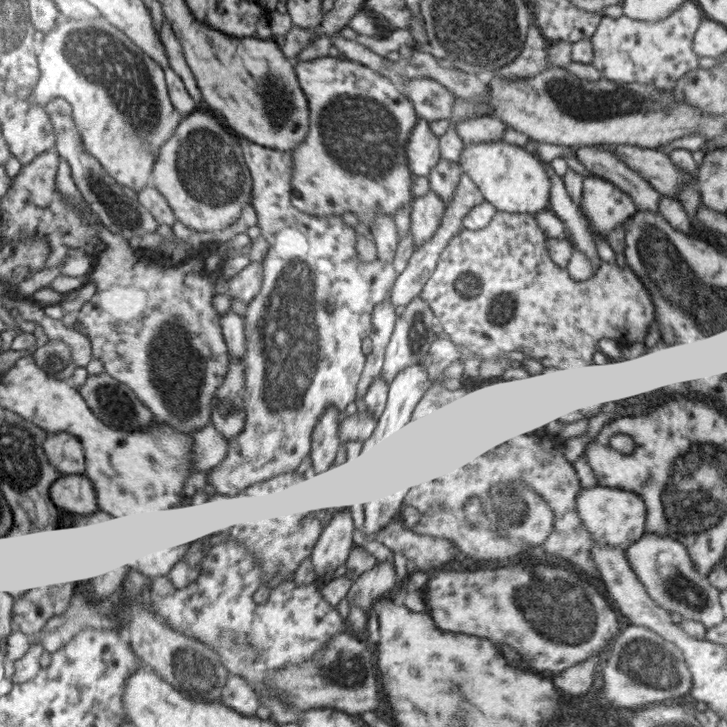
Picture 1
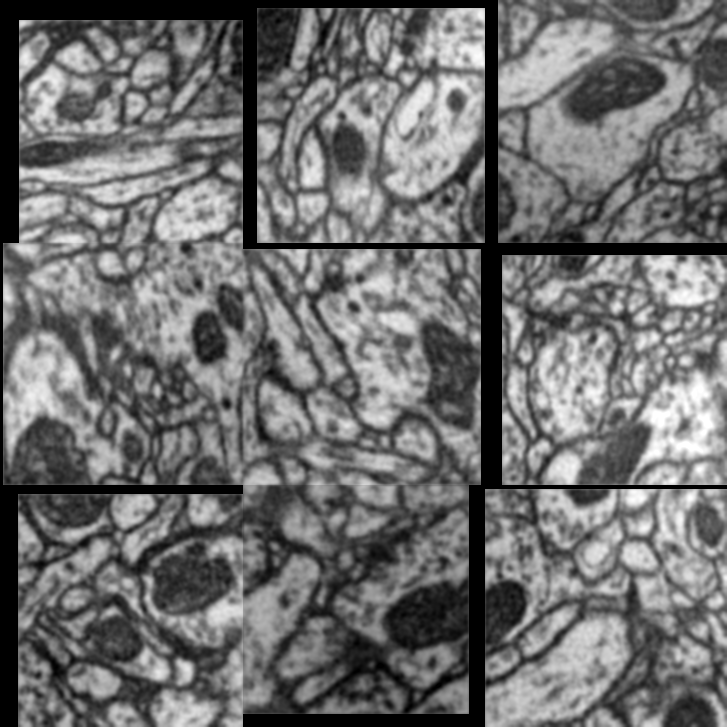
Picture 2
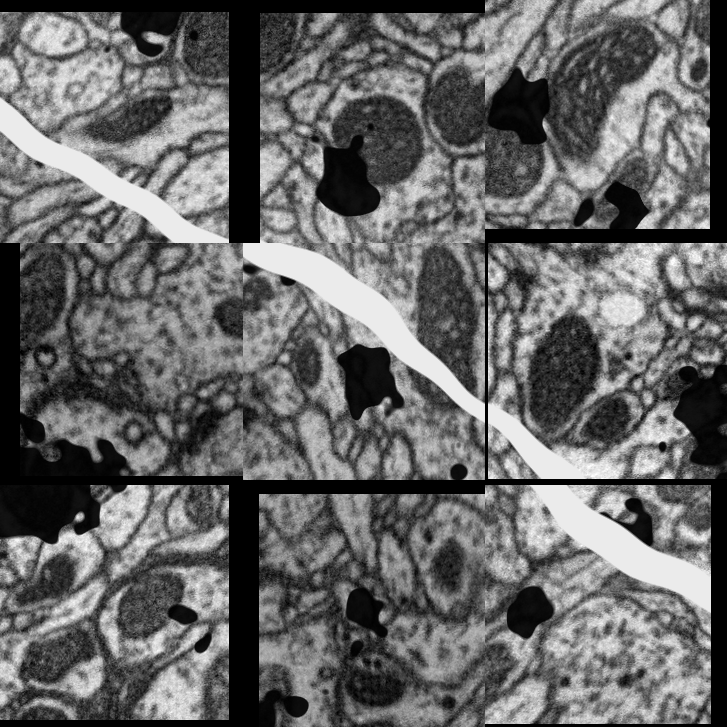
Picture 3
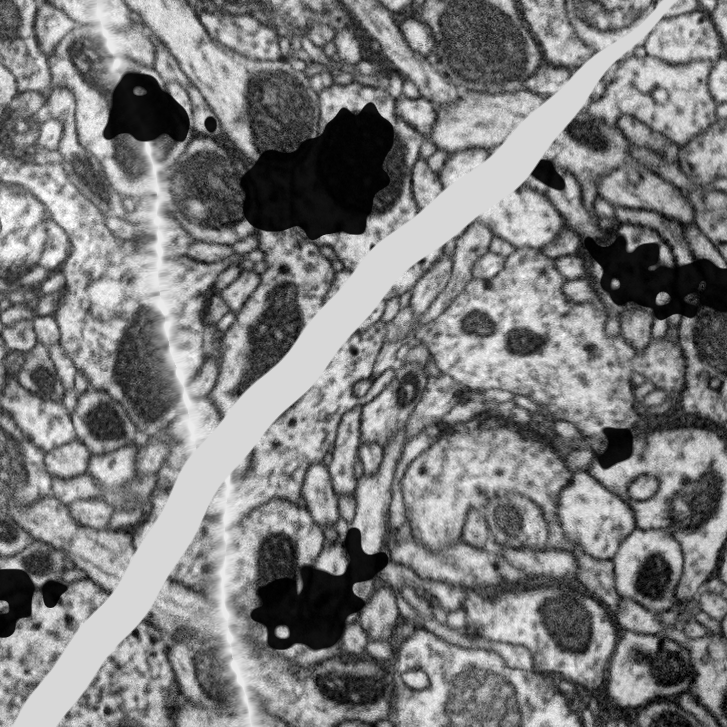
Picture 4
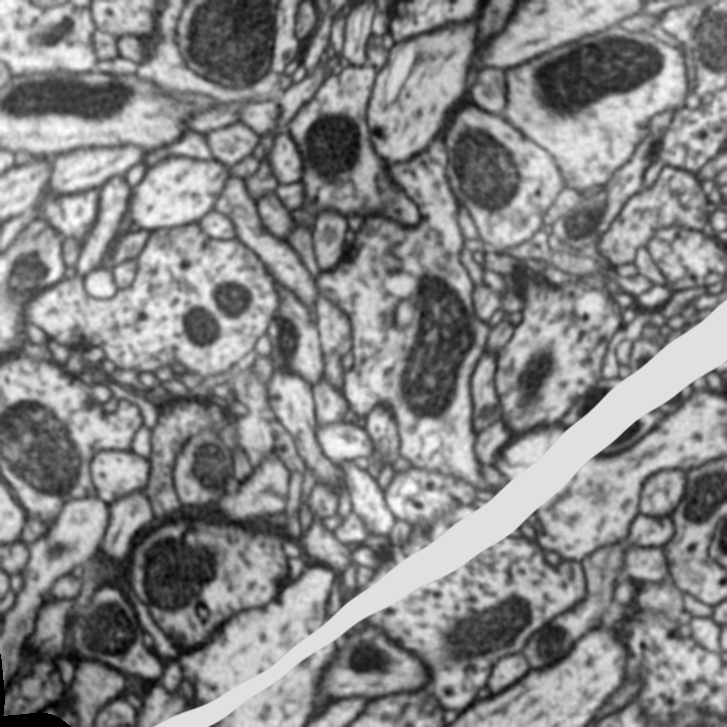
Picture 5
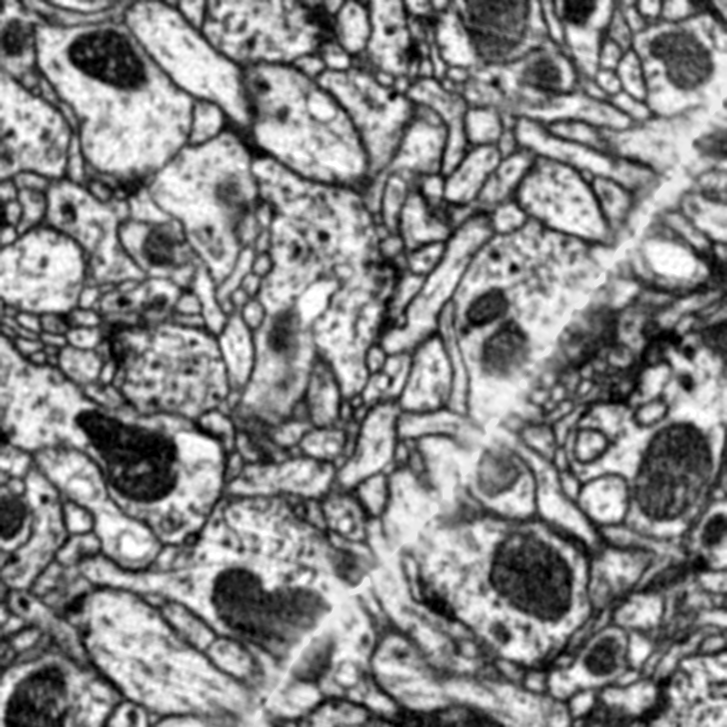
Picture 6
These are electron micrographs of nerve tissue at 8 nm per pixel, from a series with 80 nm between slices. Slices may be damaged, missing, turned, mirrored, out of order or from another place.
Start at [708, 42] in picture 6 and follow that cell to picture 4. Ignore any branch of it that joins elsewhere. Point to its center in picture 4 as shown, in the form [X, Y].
[677, 101]

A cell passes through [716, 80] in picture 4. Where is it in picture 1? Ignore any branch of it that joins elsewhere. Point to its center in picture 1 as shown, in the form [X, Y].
[711, 40]

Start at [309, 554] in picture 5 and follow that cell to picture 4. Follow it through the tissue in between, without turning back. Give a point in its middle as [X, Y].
[378, 619]

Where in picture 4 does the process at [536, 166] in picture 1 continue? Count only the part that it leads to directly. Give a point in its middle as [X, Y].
[528, 220]

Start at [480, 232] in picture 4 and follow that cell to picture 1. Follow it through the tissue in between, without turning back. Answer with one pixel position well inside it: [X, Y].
[443, 182]

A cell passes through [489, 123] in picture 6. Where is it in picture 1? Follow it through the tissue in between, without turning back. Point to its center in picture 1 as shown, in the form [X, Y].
[490, 128]

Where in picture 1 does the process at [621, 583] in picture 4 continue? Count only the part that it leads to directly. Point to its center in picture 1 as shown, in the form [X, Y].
[663, 564]

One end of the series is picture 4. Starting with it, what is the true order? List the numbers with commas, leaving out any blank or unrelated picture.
4, 3, 1, 5, 2, 6

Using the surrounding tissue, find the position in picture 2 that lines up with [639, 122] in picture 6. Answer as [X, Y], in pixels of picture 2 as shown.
[117, 147]

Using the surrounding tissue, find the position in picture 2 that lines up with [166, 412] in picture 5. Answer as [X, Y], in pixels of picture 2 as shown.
[172, 435]

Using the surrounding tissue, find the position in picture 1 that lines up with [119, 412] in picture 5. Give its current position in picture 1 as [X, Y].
[609, 448]

